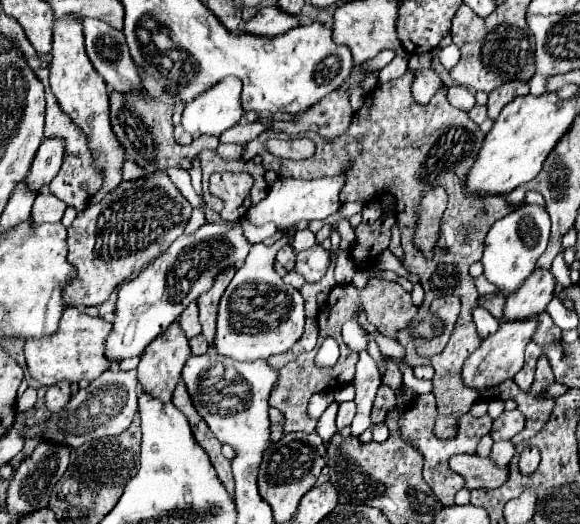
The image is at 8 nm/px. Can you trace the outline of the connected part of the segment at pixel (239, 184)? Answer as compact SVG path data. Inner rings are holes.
M214 173L210 177L210 189L212 197L218 197L224 201L222 217L226 221L238 221L246 215L246 209L250 207L250 187L252 177L248 173Z

